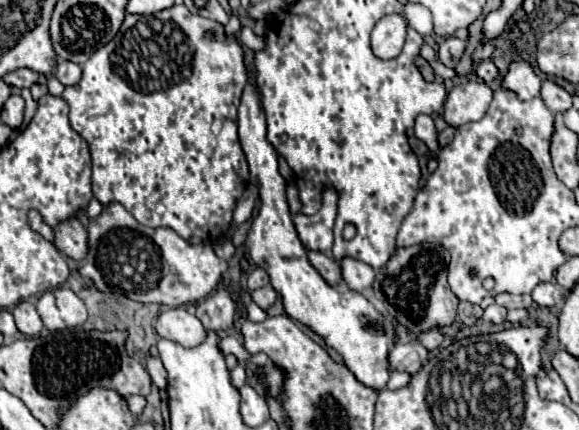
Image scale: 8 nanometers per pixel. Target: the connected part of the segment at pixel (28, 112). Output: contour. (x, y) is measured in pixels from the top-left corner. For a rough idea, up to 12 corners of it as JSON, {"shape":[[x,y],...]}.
{"shape":[[23,88],[21,96],[25,100],[23,131],[37,110],[37,102],[30,89]]}

